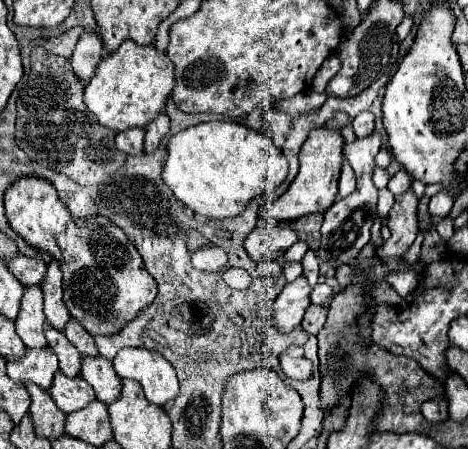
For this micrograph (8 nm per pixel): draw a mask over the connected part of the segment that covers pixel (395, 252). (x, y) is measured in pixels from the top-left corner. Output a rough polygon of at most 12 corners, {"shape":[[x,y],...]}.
{"shape":[[411,188],[395,196],[387,216],[391,238],[379,256],[403,256],[419,234]]}

